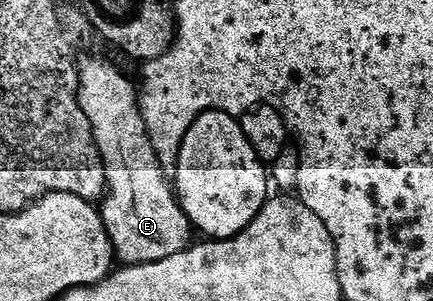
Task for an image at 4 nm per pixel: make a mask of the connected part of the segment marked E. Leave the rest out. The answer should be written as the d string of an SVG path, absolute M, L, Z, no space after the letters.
M92 56L89 60L81 59L78 64L78 87L76 89L76 96L80 100L82 110L86 114L86 118L90 122L92 127L92 133L96 139L96 145L100 151L100 157L104 163L104 169L106 170L106 182L108 183L106 189L106 195L102 200L102 207L100 208L100 217L104 220L104 226L108 231L108 240L112 244L112 250L115 259L119 261L121 265L127 266L130 264L156 264L162 258L170 258L170 254L176 254L182 249L189 247L194 240L194 229L192 224L188 220L188 215L183 210L183 207L174 191L173 185L170 183L164 175L166 175L165 169L162 167L160 160L156 156L154 146L150 142L148 137L148 131L146 130L146 122L144 116L140 112L140 98L138 95L138 88L131 84L114 65L108 60L103 60L100 56Z

